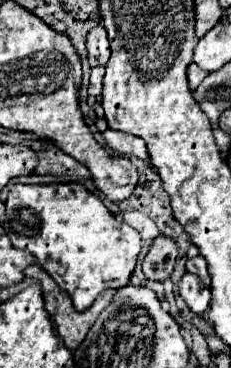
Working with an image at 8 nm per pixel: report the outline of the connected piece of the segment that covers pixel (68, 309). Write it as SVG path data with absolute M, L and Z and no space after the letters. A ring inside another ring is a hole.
M37 263L29 265L25 269L25 275L41 283L43 299L45 299L45 309L51 315L63 345L67 349L71 349L71 351L75 347L79 347L79 343L85 339L87 331L91 329L91 325L95 323L99 313L111 303L111 297L115 293L115 291L101 291L101 295L95 299L95 303L87 311L79 313L79 311L75 311L67 291L59 289L55 285L55 281Z

